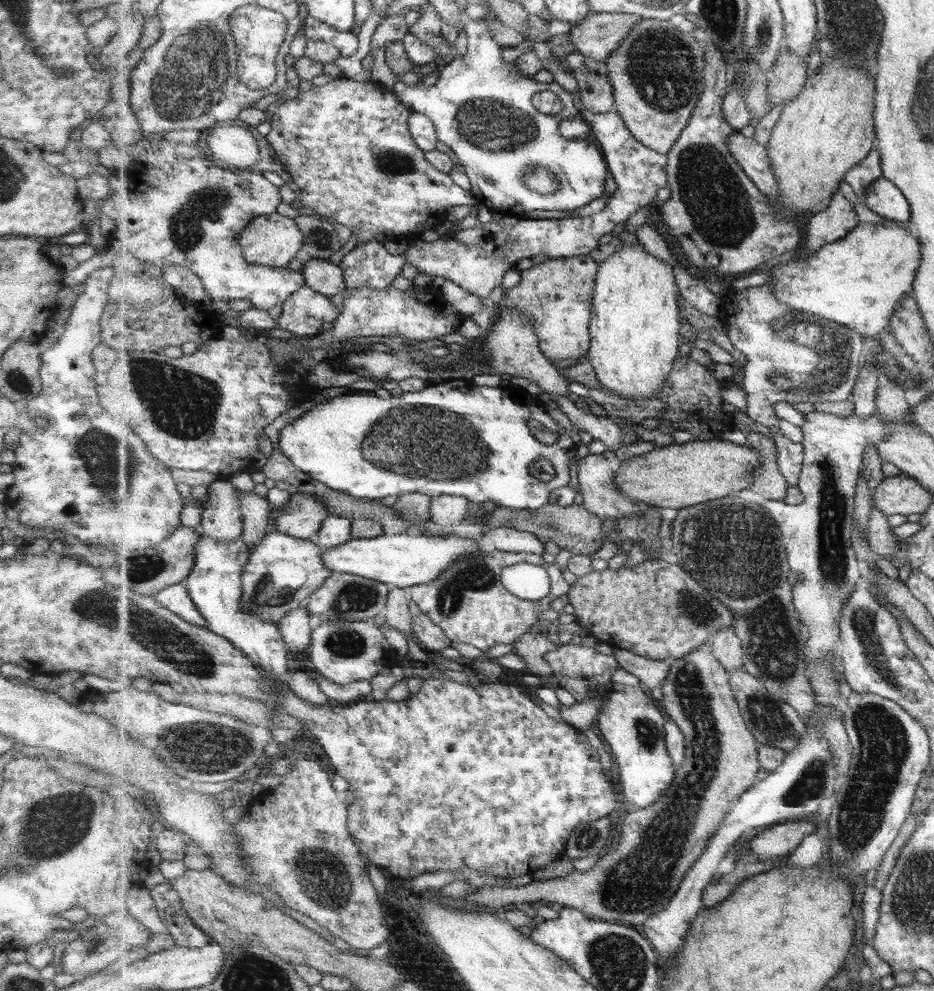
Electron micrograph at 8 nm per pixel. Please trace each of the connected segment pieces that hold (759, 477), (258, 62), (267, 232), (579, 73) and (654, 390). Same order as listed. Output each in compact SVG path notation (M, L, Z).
M752 430L747 432L747 443L753 446L762 457L759 472L755 474L754 486L751 489L765 499L771 499L778 505L783 505L790 484L778 465L778 445L773 438L767 438L767 436Z
M247 4L229 16L229 24L239 50L237 58L239 82L252 91L266 88L276 79L275 55L279 54L279 48L286 39L288 31L285 15L259 5Z
M277 213L255 218L238 237L238 244L242 246L247 261L274 268L288 268L305 243L306 234L299 228L297 221Z
M586 58L585 64L572 70L585 106L595 114L617 112L614 84L611 83L606 61Z
M637 239L638 243L623 244L620 249L617 249L611 256L609 256L604 262L599 264L598 280L595 283L595 296L594 296L594 310L593 318L590 324L590 336L592 339L589 354L586 358L589 358L591 363L595 365L595 371L599 381L609 389L612 394L617 394L619 398L626 398L630 400L646 400L647 398L653 398L659 395L659 391L663 391L663 385L666 380L669 379L670 373L674 369L674 364L677 358L679 358L679 346L681 346L681 307L679 307L679 296L682 294L678 290L678 281L676 280L675 270L673 265L662 261L659 257L651 255L643 244Z

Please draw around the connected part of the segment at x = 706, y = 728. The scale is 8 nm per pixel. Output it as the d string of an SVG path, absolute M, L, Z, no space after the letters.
M703 644L695 652L674 659L671 665L671 673L661 686L664 696L660 703L670 719L684 732L687 756L665 795L648 808L626 811L620 836L616 838L618 846L602 854L589 870L581 873L574 869L563 877L533 881L527 886L515 886L515 888L485 886L463 899L495 911L501 907L525 907L533 902L545 900L549 903L564 904L565 907L578 908L595 920L612 921L617 924L628 923L637 928L641 928L651 916L667 907L683 882L683 877L707 850L707 843L719 831L722 821L726 819L732 806L739 801L743 793L757 783L755 776L762 767L758 753L760 743L755 739L754 732L751 732L746 718L742 716L742 710L730 684L730 673L715 656L712 644Z

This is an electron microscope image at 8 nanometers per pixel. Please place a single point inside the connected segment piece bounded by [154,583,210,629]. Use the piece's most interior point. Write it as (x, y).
(177, 598)

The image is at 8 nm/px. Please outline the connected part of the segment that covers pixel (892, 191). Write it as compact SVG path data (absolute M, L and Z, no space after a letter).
M879 178L871 188L867 188L864 205L893 222L910 224L912 209L904 192L891 180Z

